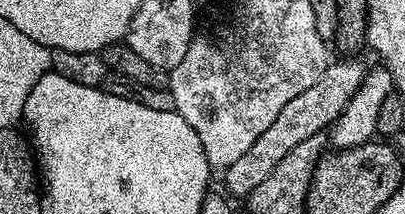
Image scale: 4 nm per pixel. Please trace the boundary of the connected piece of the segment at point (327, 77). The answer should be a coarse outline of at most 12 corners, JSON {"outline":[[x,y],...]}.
{"outline":[[327,62],[320,81],[225,167],[231,196],[250,196],[296,145],[333,128],[368,70]]}

